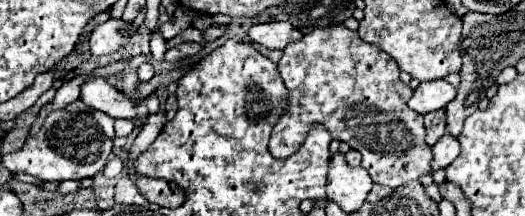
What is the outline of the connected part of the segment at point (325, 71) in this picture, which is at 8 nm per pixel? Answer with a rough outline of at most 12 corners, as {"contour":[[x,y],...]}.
{"contour":[[344,24],[286,46],[292,156],[314,124],[362,154],[374,184],[432,172],[414,90]]}

